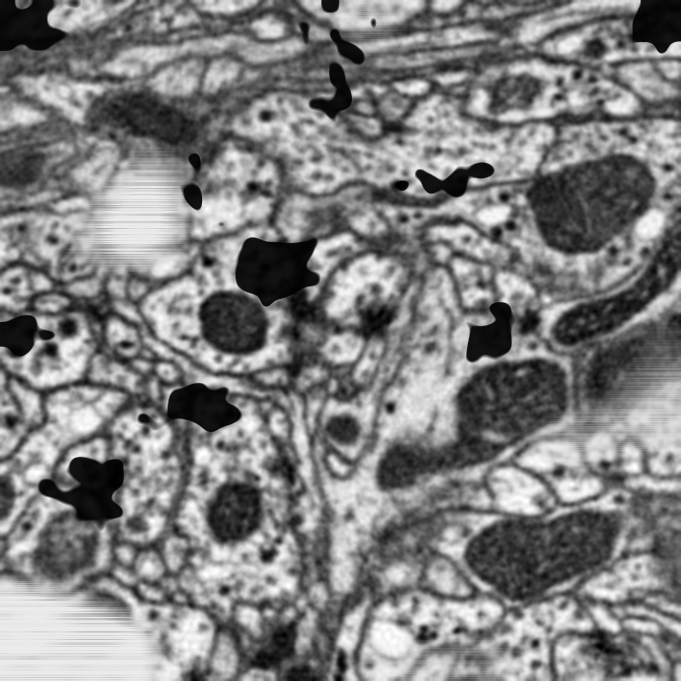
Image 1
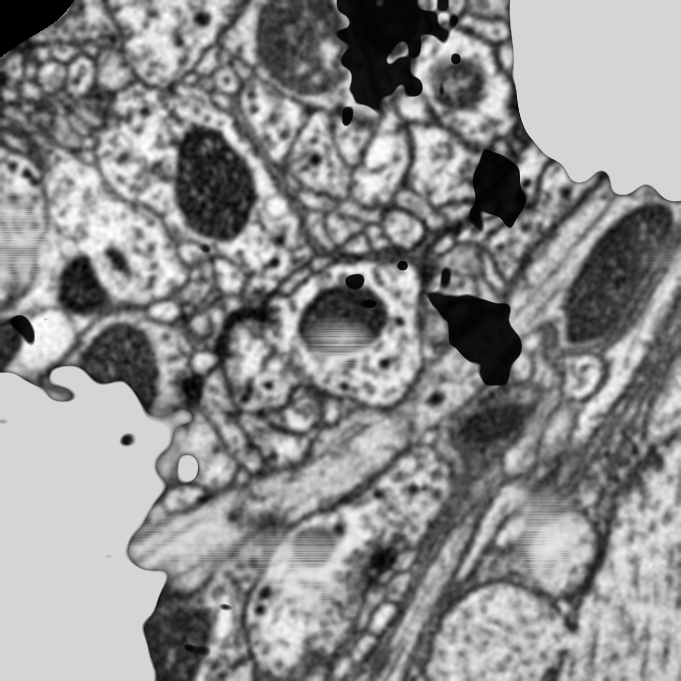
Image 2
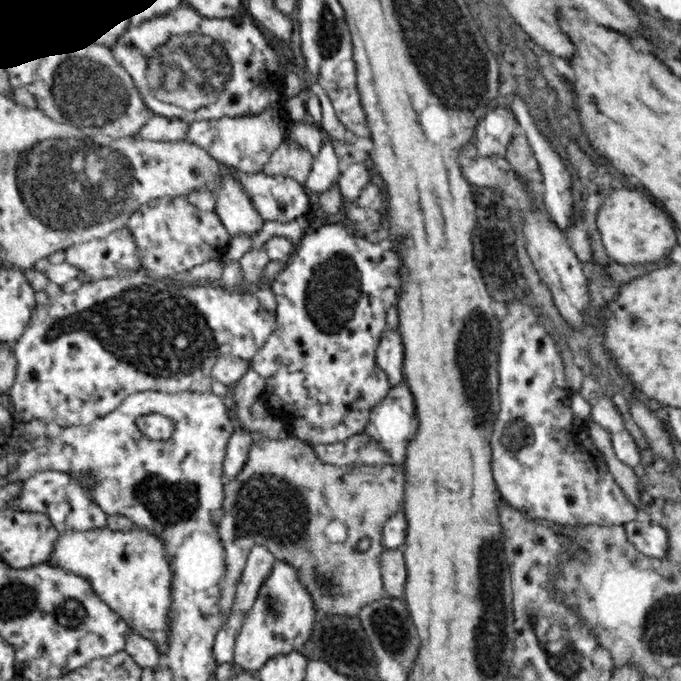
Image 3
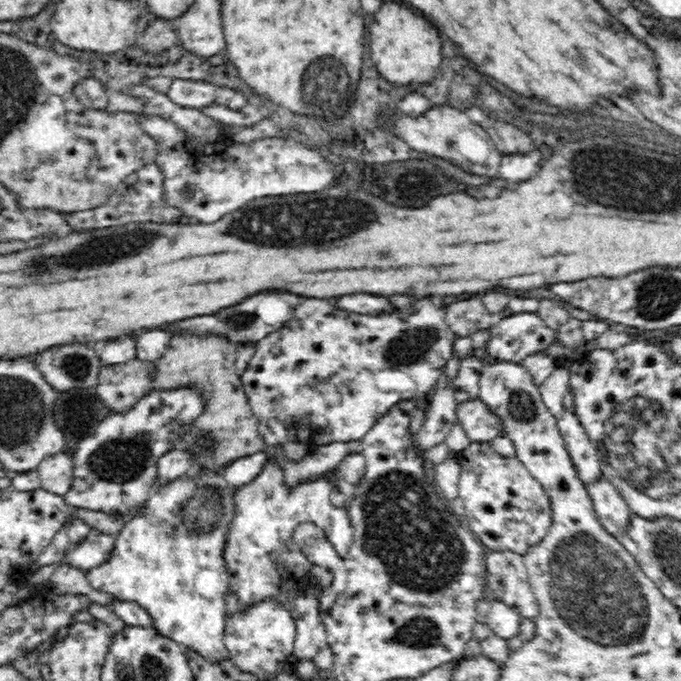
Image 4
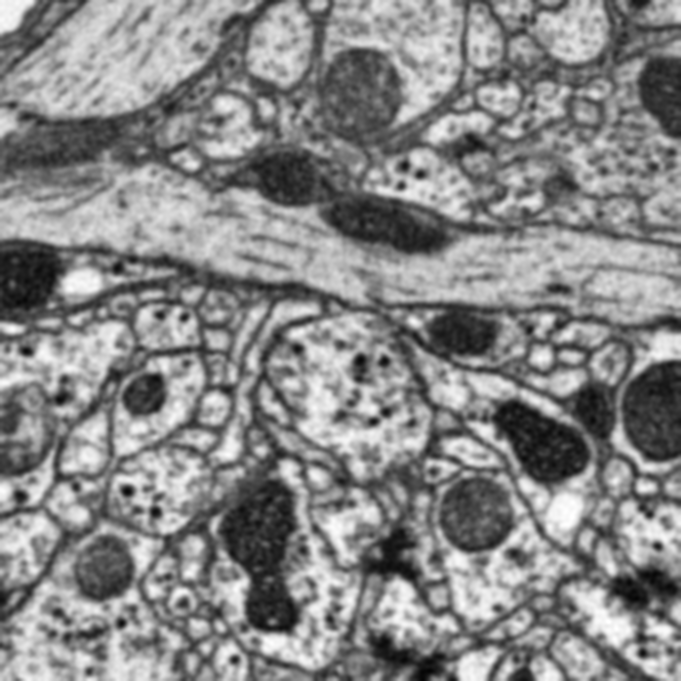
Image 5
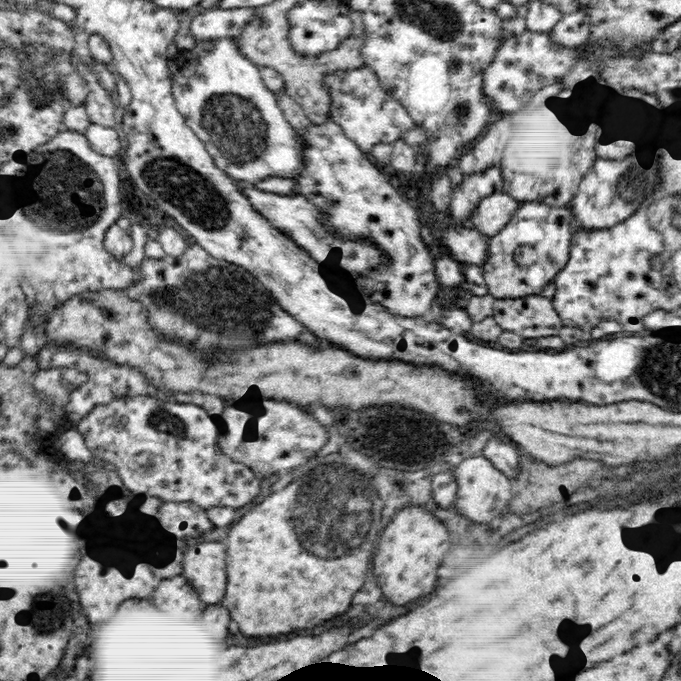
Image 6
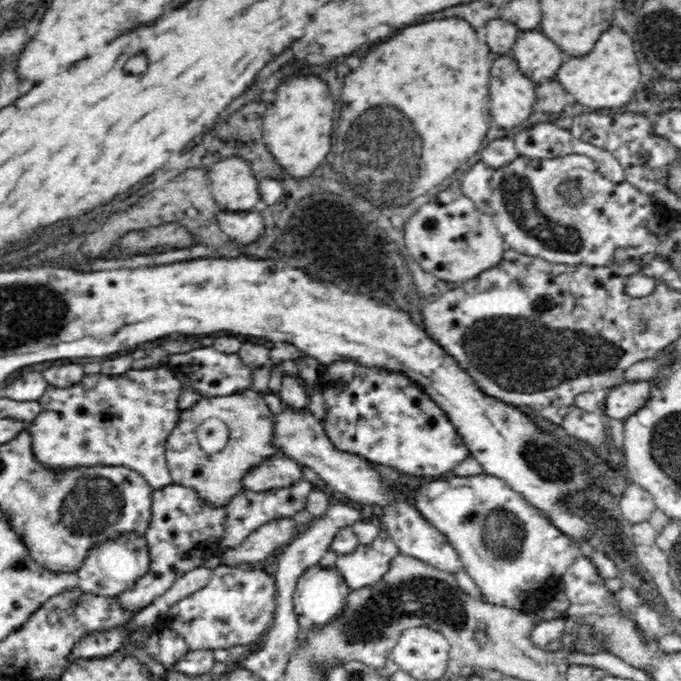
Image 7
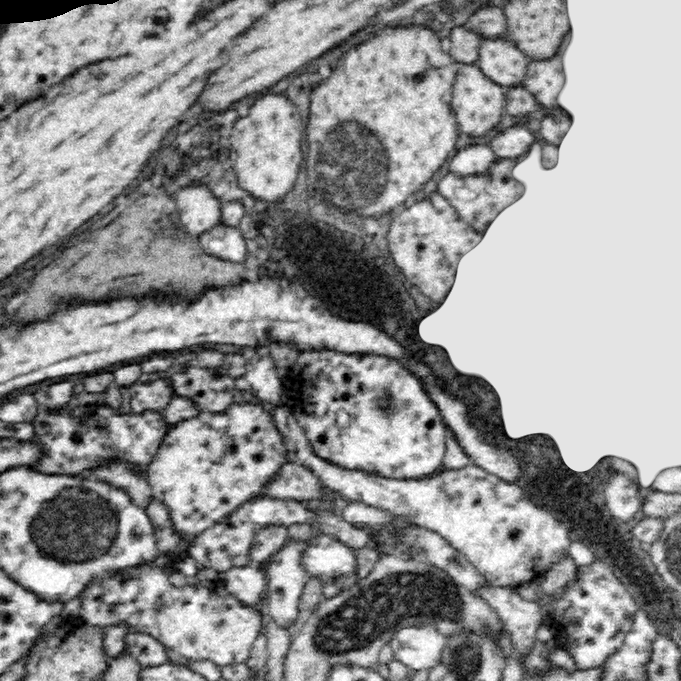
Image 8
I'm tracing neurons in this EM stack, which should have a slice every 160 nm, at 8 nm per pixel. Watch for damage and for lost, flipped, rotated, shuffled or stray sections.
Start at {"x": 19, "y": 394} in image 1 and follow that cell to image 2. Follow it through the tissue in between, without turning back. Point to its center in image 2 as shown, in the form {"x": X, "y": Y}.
{"x": 410, "y": 106}

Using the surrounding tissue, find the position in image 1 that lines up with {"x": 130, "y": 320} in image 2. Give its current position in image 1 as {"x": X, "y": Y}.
{"x": 374, "y": 477}

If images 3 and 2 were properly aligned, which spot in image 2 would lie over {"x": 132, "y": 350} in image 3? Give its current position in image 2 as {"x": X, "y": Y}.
{"x": 193, "y": 179}

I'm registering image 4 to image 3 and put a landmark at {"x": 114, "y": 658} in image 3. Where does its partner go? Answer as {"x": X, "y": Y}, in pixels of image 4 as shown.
{"x": 97, "y": 634}

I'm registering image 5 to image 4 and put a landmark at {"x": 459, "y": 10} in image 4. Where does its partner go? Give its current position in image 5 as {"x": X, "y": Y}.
{"x": 226, "y": 0}

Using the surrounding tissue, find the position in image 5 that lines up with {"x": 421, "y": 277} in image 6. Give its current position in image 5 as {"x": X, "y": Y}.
{"x": 298, "y": 371}

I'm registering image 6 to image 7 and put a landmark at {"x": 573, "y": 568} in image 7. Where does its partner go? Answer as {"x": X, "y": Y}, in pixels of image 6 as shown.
{"x": 167, "y": 94}

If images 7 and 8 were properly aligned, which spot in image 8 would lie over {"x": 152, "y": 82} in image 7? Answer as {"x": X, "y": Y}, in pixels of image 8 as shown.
{"x": 117, "y": 103}

